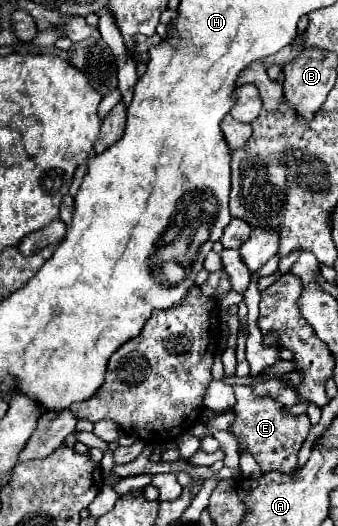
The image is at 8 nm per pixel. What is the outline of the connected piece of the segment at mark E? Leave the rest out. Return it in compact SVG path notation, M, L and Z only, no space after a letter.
M235 385L233 388L236 404L232 408L234 422L230 424L230 432L238 440L238 450L250 452L264 474L274 472L274 470L282 474L292 474L292 470L296 468L298 450L310 430L310 418L306 414L290 416L284 404L280 404L272 396L256 396L252 392L252 386Z

